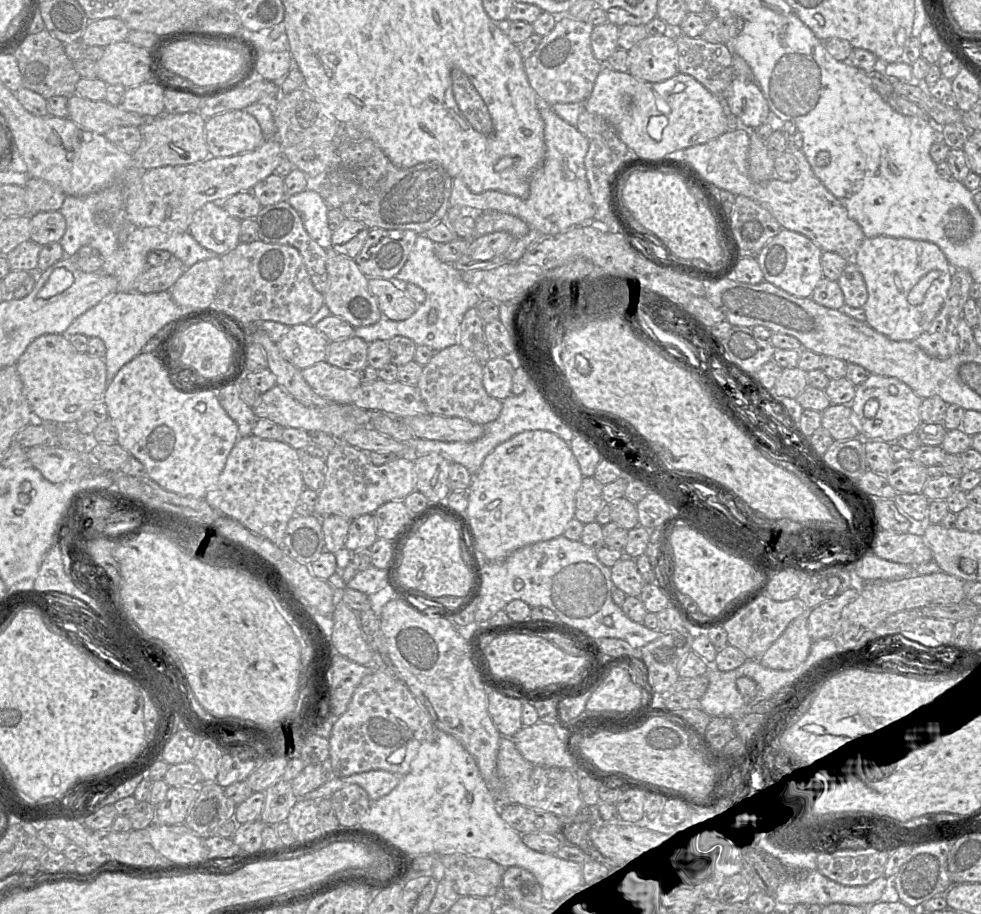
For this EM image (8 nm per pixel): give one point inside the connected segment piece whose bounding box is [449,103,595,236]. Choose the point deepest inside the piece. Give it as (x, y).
(559, 199)

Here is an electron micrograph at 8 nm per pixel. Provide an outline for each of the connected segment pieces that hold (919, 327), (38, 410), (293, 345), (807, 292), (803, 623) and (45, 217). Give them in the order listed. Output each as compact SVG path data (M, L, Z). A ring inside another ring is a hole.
M878 235L864 238L853 262L867 288L866 323L894 341L914 341L941 310L951 285L952 267L934 243Z
M44 334L34 339L16 366L24 395L37 421L76 423L95 404L104 401L105 360L78 352L62 334Z
M308 323L290 326L288 333L277 343L282 355L303 370L320 361L326 361L328 337Z
M782 228L761 249L757 262L767 281L785 292L799 297L810 298L813 290L823 278L821 266L822 250L809 238L797 232Z
M807 613L790 622L778 639L757 659L773 670L791 670L803 663L810 652L812 638L808 633Z
M60 211L38 212L31 215L30 240L40 246L59 242L66 230L66 220Z

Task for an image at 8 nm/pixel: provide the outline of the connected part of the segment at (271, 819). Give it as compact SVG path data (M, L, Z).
M278 780L265 790L265 804L260 820L266 825L277 825L286 821L297 800L292 791L291 782Z

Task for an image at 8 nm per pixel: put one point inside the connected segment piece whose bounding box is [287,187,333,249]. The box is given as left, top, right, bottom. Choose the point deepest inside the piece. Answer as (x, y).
(310, 205)

